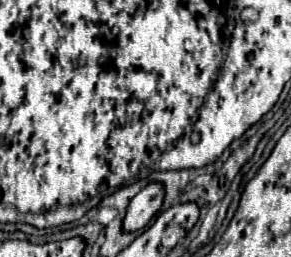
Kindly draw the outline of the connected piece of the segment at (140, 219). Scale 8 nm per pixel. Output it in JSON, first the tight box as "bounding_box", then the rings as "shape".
{"bounding_box":[123,183,163,233],"shape":[[[149,183],[145,189],[141,189],[129,203],[125,219],[123,219],[123,233],[133,233],[137,229],[143,229],[151,217],[161,209],[163,203],[163,187],[159,183]]]}

